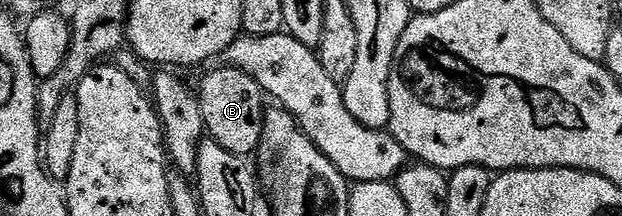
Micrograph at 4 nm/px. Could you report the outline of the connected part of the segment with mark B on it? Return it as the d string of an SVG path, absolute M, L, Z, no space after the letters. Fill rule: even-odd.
M220 65L204 77L203 84L197 87L197 94L206 134L215 139L221 149L229 149L229 153L254 156L259 149L265 114L265 96L257 81L241 69Z

